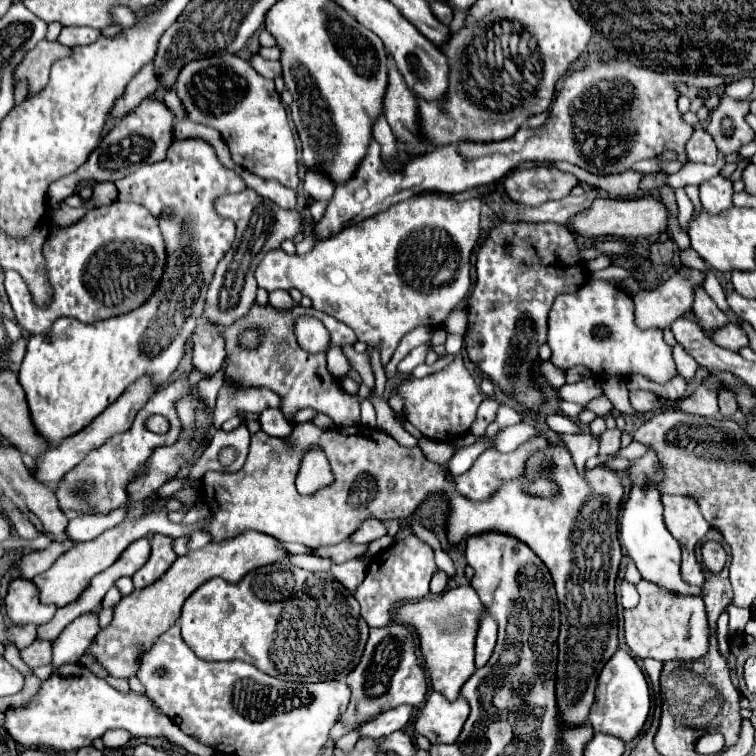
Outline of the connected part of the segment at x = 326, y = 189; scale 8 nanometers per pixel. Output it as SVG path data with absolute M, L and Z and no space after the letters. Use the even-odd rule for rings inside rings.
M307 168L305 178L303 178L303 190L305 190L305 194L313 196L315 200L329 202L333 196L333 190L335 190L335 182L325 172Z

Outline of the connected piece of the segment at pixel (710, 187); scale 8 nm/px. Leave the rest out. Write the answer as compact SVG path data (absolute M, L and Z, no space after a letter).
M715 176L699 186L701 190L701 204L707 214L717 216L723 210L733 208L733 182L721 176Z

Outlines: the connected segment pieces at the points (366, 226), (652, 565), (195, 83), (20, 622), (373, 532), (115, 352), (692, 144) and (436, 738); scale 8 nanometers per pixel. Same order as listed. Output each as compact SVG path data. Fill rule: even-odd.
M419 194L419 196L411 196L409 200L403 200L399 204L395 204L393 208L377 214L377 216L371 216L371 218L365 218L363 222L359 224L349 224L345 226L339 234L335 236L329 236L325 240L321 240L309 254L305 256L299 256L299 254L287 254L283 252L281 248L279 250L271 250L265 254L265 258L261 260L261 264L257 266L255 270L255 280L257 280L257 286L263 286L265 290L277 290L277 288L283 288L283 290L291 290L291 288L297 288L303 296L309 296L313 300L313 306L321 312L327 312L329 316L337 318L339 322L347 324L349 328L355 330L357 338L361 342L367 342L369 348L371 346L379 346L381 348L381 364L387 366L387 362L391 360L395 348L399 346L401 338L405 334L409 334L411 330L415 330L417 326L443 326L443 322L449 318L449 314L455 310L455 306L467 298L467 294L471 292L471 264L469 264L469 258L475 250L475 246L479 244L481 240L481 222L479 222L479 210L481 210L481 200L463 200L463 202L457 202L453 198L445 198L445 196L439 196L439 194Z
M647 444L647 452L633 460L631 466L627 468L629 480L631 480L631 492L623 500L621 510L619 510L619 534L623 548L627 550L627 556L633 558L637 564L641 576L649 582L663 584L663 588L669 588L677 594L695 594L701 596L701 588L693 588L685 584L679 576L679 566L681 566L681 546L677 540L671 536L671 532L665 526L663 520L663 504L661 504L661 492L659 484L663 482L663 468L659 464L657 452Z
M225 54L187 64L181 70L175 92L189 112L189 120L211 126L223 136L237 164L265 180L277 180L287 188L299 186L297 146L287 110L273 80L255 72L237 54Z
M13 580L5 598L5 614L13 626L41 626L53 618L57 608L43 606L39 602L39 592L29 580Z
M363 522L351 536L349 540L355 544L371 544L373 540L381 538L387 534L387 526L383 522Z
M201 138L173 140L173 144L167 150L165 160L139 168L137 172L125 176L123 180L117 180L115 186L119 190L119 200L131 200L135 204L141 204L155 218L159 218L161 234L165 236L165 242L169 244L169 268L165 268L167 270L165 280L161 282L157 296L153 296L153 300L149 300L145 308L139 308L137 312L131 312L129 316L101 320L101 324L81 324L77 320L61 318L57 320L57 324L53 324L53 332L49 334L49 340L45 340L45 336L29 336L27 354L19 368L19 384L23 386L25 396L27 396L31 422L37 434L49 444L59 444L61 440L81 432L113 400L117 400L117 396L121 396L121 392L137 378L149 374L161 384L167 382L167 378L177 368L179 360L183 358L185 344L195 324L201 318L205 292L213 278L213 272L219 260L231 248L231 242L235 238L235 224L231 220L217 218L217 214L213 212L213 200L221 194L245 190L243 178L231 168L225 168L217 158L215 148ZM167 206L175 210L175 220L161 218L161 210Z
M695 130L685 146L687 158L691 162L703 162L703 164L715 164L717 150L713 138L707 134L707 130Z
M431 692L423 702L415 720L417 734L431 740L431 744L453 744L463 730L469 716L469 704L465 698L447 702L439 692Z

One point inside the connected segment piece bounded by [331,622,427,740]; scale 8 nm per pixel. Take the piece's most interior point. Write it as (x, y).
(390, 674)

